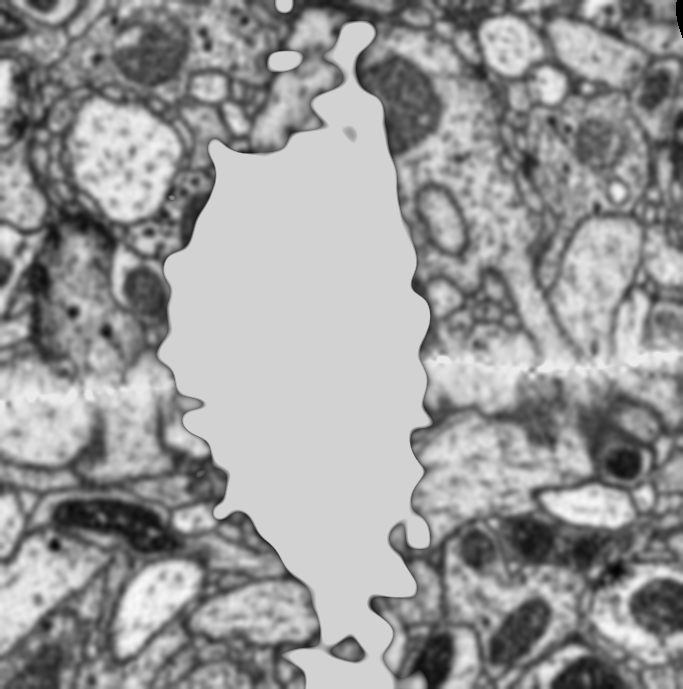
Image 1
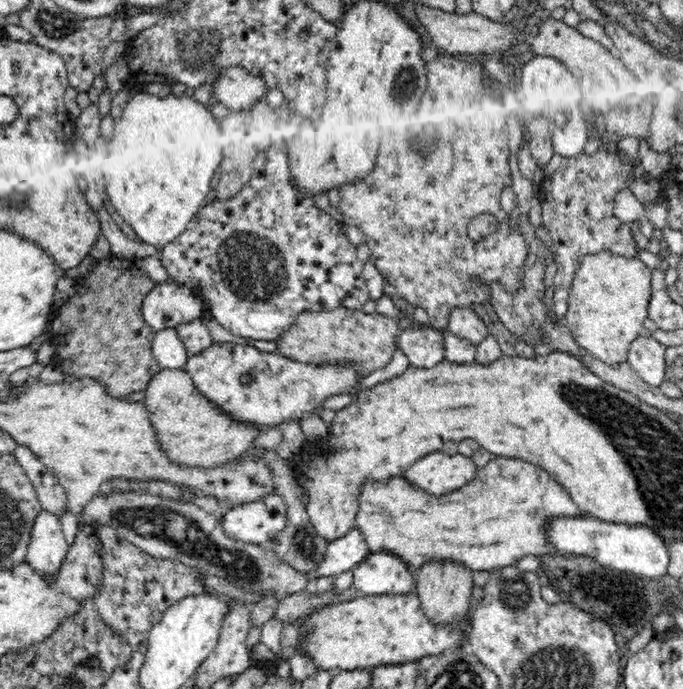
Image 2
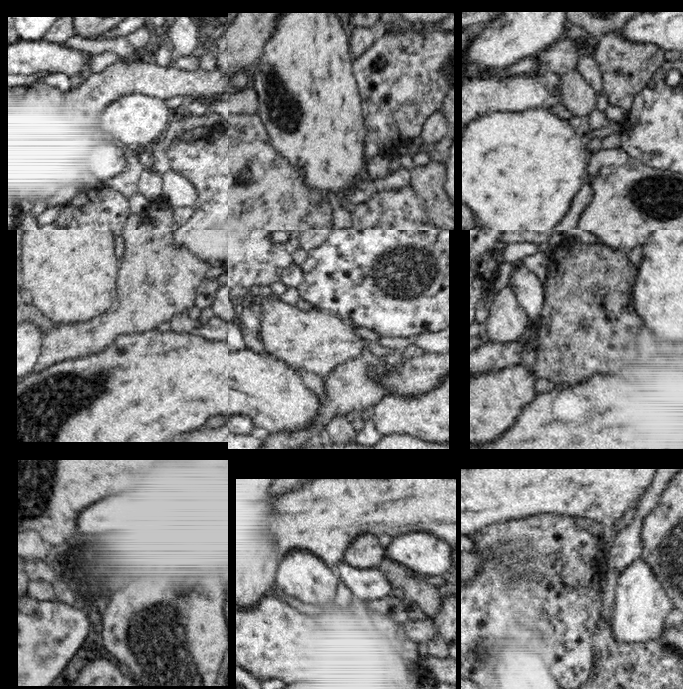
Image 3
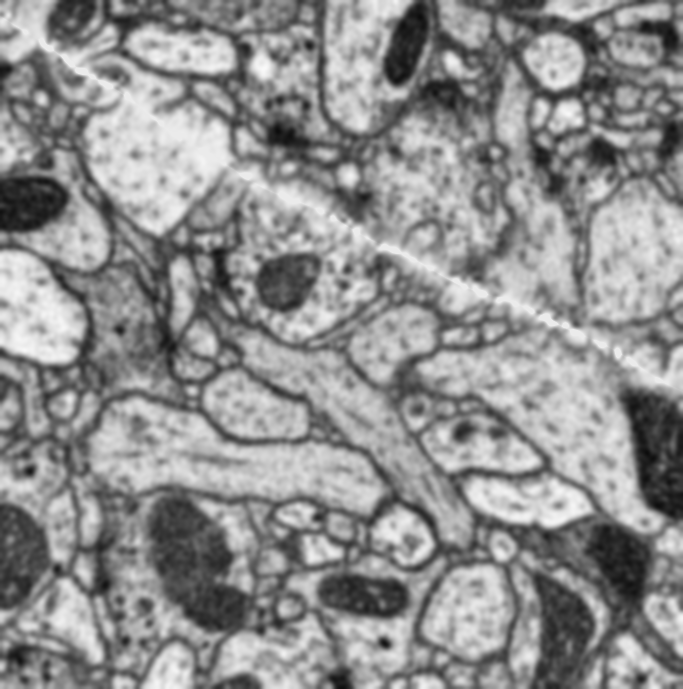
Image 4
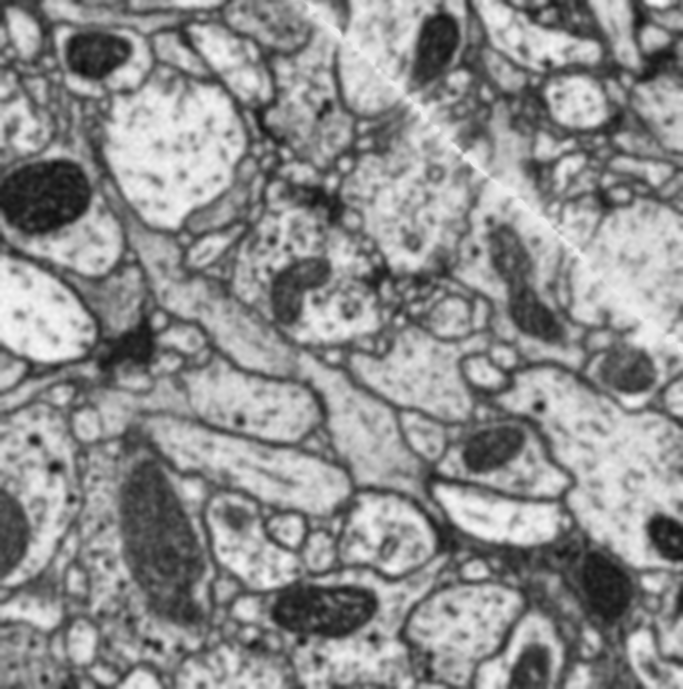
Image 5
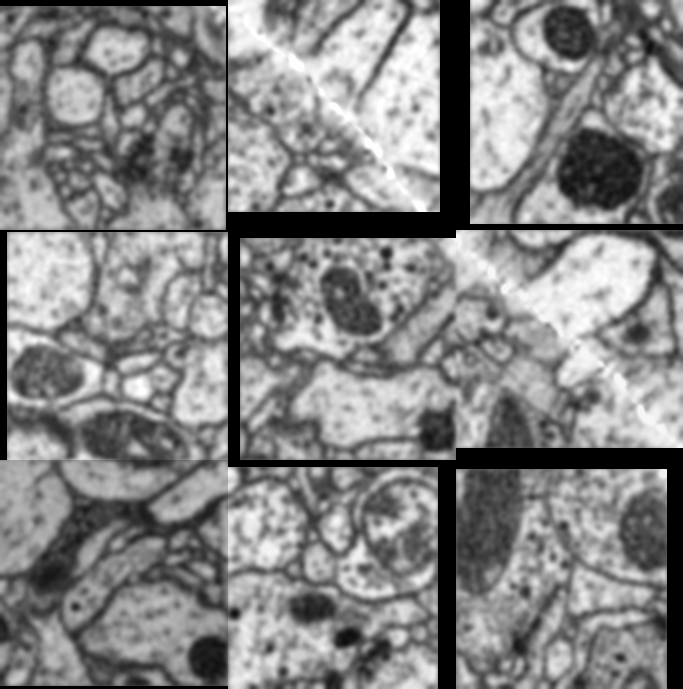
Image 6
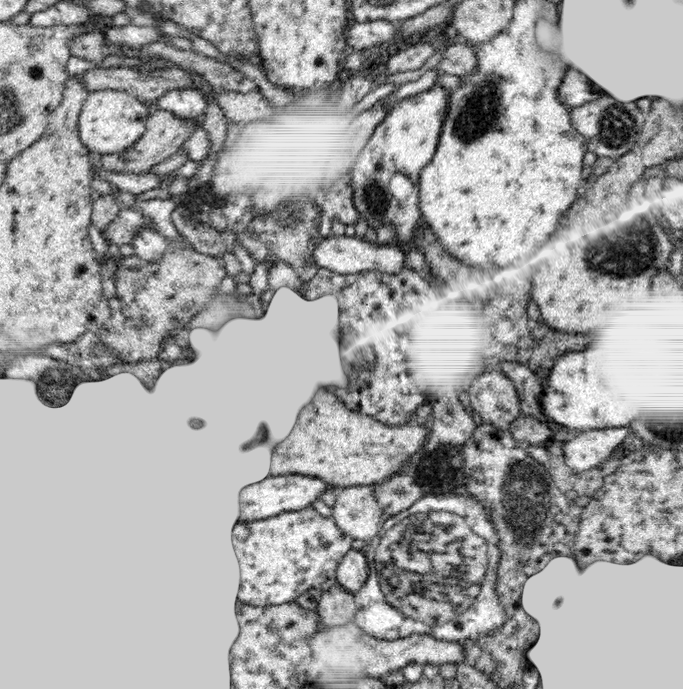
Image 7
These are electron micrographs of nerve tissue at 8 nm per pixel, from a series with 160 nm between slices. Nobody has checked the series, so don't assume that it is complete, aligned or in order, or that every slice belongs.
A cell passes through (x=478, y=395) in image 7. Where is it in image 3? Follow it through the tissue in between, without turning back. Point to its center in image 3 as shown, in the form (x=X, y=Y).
(x=507, y=321)

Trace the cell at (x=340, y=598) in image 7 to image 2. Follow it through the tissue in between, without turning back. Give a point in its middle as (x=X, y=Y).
(x=612, y=452)

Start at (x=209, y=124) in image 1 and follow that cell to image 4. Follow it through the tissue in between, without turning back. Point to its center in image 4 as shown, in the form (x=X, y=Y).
(x=212, y=214)

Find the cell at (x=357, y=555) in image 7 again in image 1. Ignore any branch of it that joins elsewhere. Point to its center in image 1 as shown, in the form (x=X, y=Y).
(x=204, y=517)

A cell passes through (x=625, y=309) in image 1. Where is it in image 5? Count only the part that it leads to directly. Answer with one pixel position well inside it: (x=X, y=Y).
(x=678, y=400)

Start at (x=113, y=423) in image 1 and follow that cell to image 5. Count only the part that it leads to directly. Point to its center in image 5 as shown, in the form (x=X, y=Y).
(x=269, y=410)

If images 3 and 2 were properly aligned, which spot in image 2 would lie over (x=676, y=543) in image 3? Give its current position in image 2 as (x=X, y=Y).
(x=11, y=515)

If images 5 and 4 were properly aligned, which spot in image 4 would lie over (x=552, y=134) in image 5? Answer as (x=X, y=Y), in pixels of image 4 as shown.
(x=537, y=101)

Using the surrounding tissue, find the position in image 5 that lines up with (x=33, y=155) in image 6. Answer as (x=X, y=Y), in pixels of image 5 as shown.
(x=622, y=162)

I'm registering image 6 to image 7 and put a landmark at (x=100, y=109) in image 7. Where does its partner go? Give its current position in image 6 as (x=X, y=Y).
(x=58, y=88)

